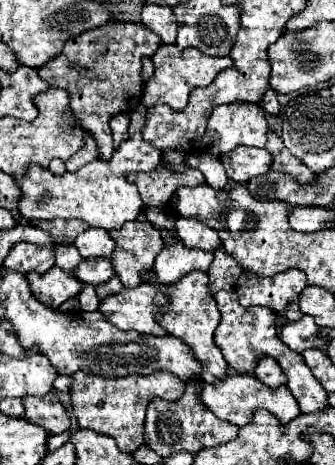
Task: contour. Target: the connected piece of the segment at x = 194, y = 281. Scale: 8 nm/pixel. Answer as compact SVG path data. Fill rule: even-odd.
M150 269L148 275L144 277L144 281L150 285L156 285L168 297L168 307L164 313L156 315L156 321L168 331L168 335L178 337L180 341L184 341L192 349L194 357L202 363L200 377L208 383L216 383L218 377L224 377L228 363L224 361L220 349L214 345L214 331L220 323L220 311L216 307L216 301L212 297L210 289L208 289L208 275L204 271L190 271L188 275L184 275L174 285L162 285L156 279L154 269Z

